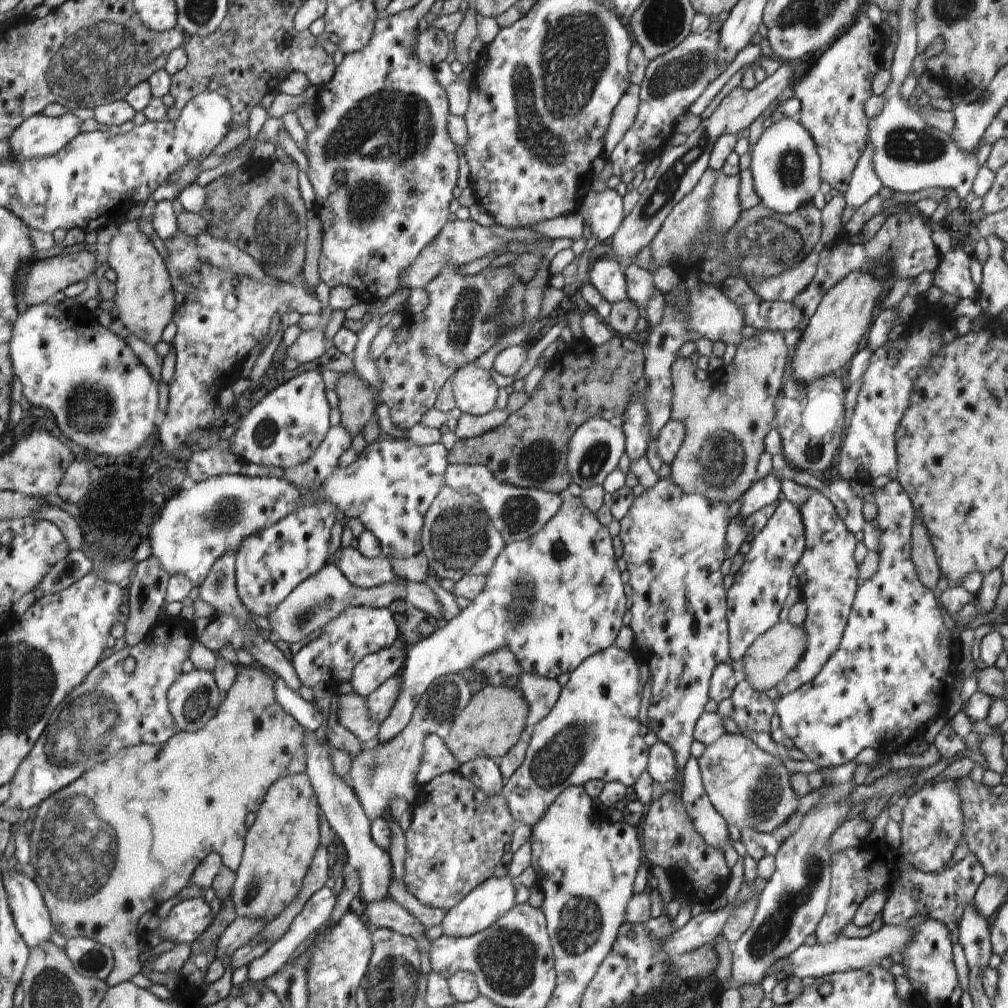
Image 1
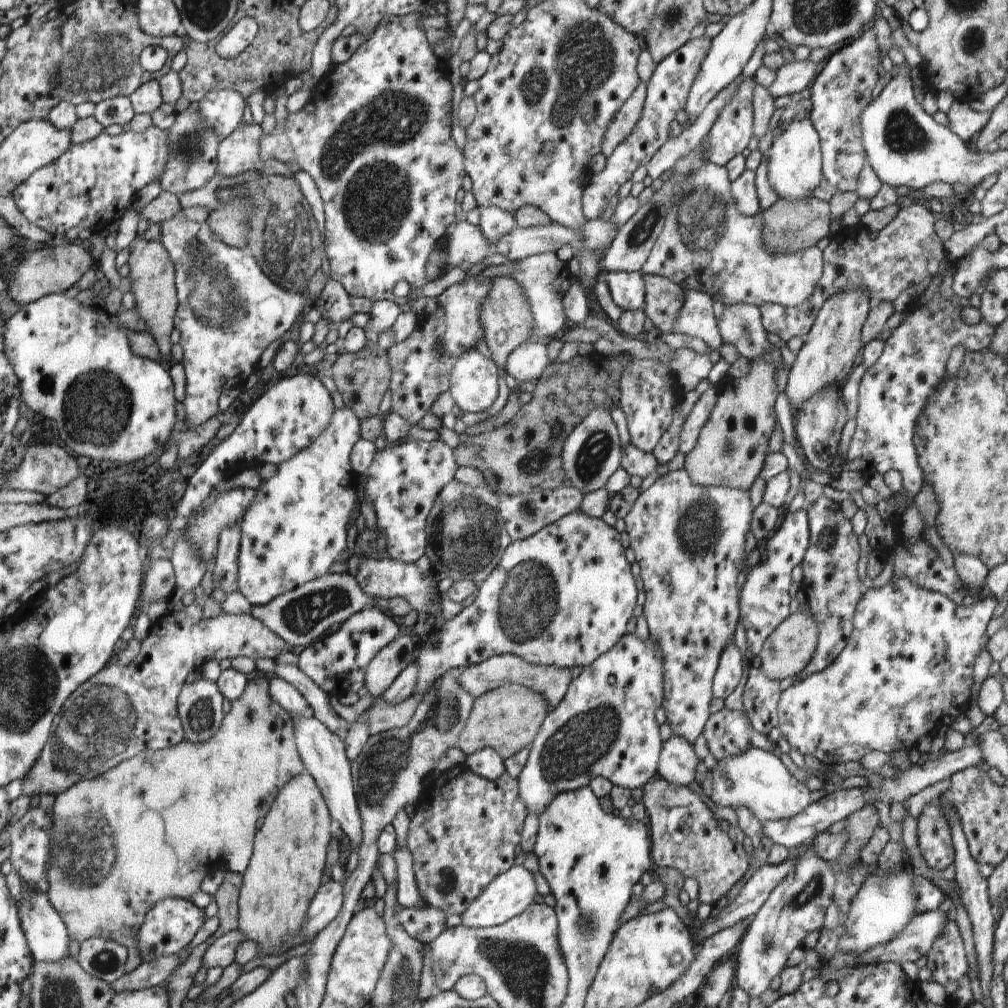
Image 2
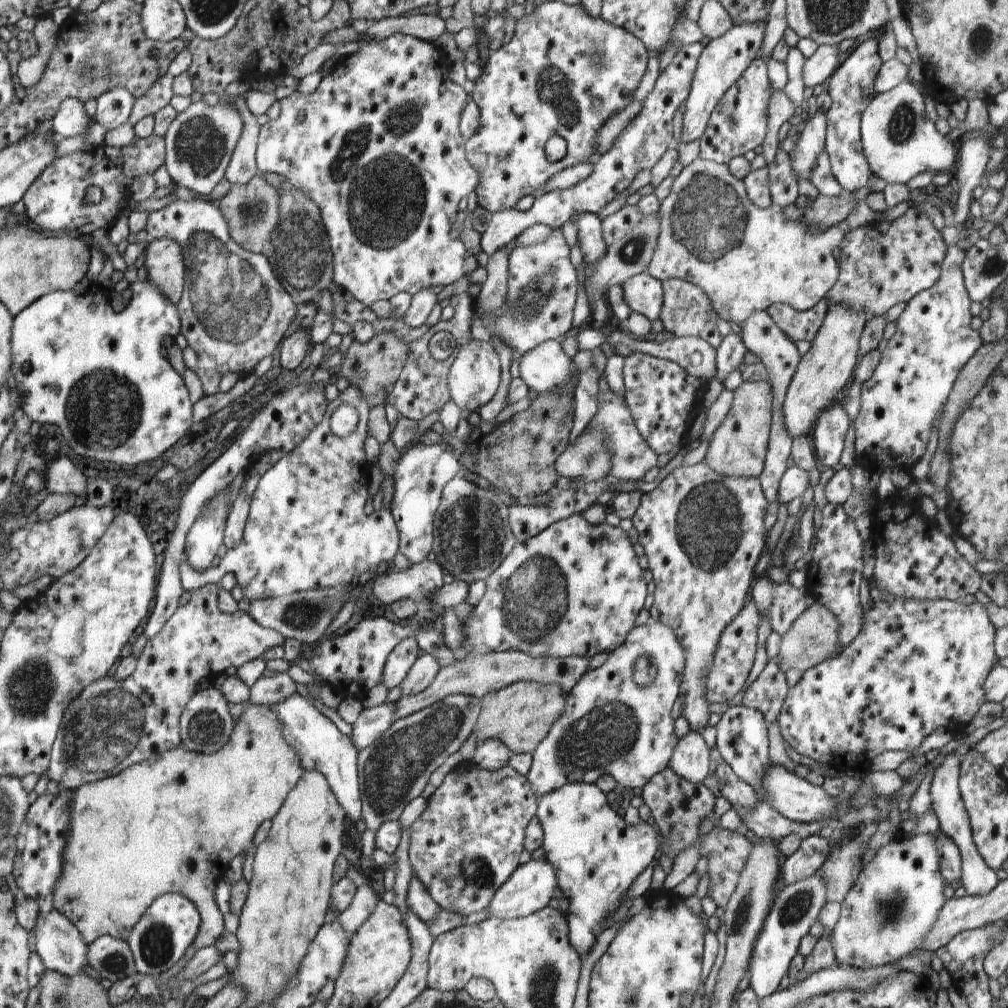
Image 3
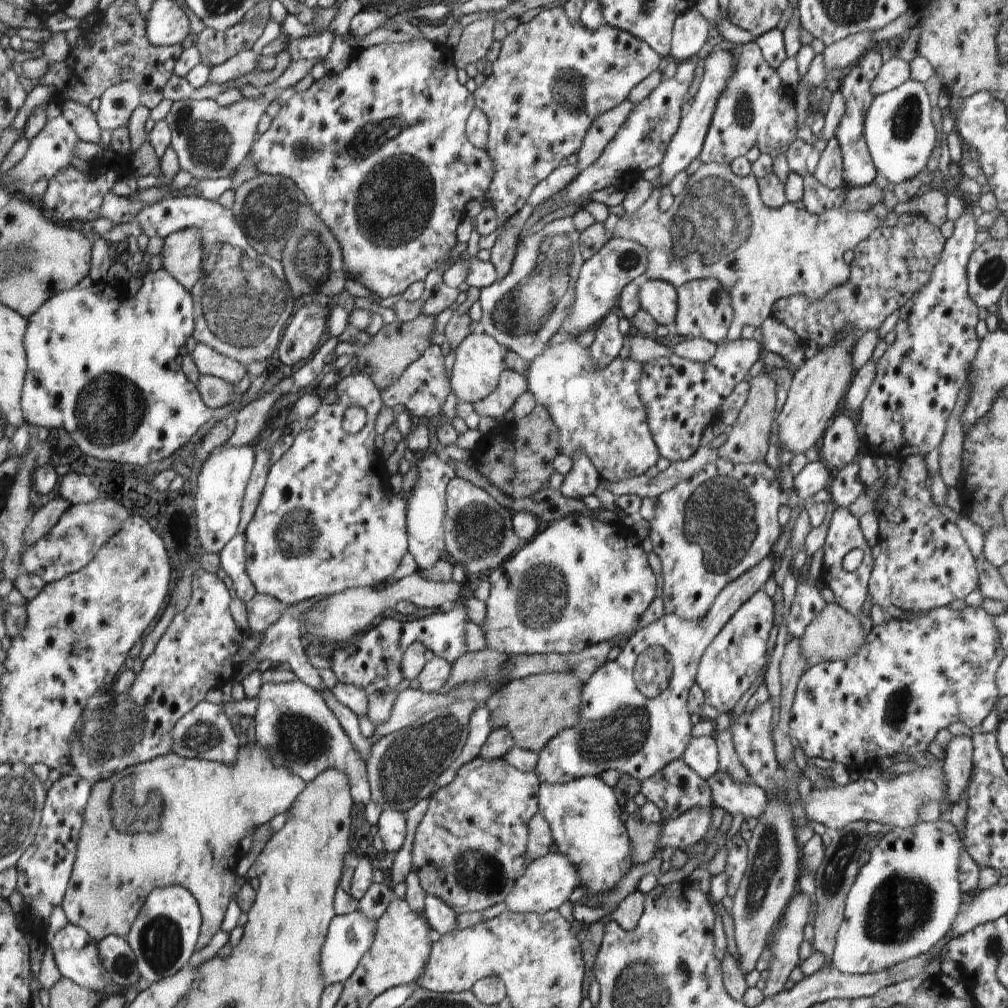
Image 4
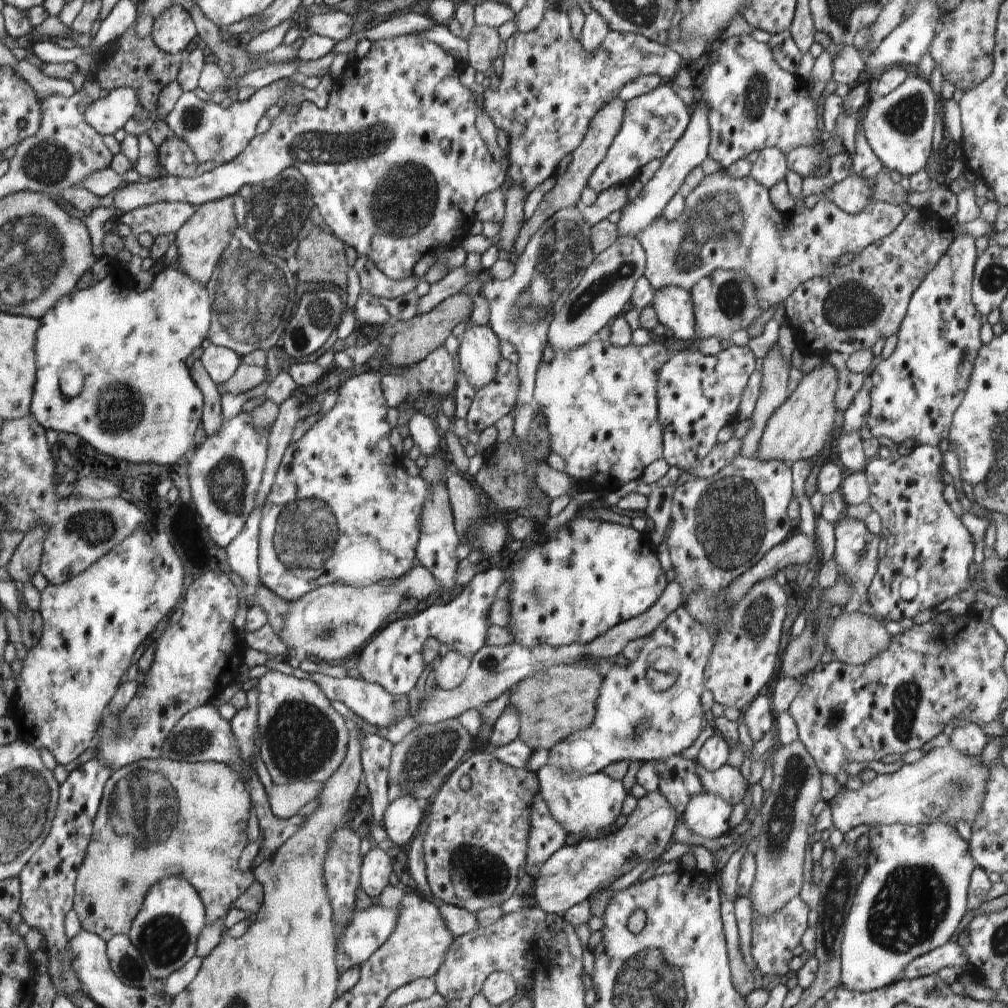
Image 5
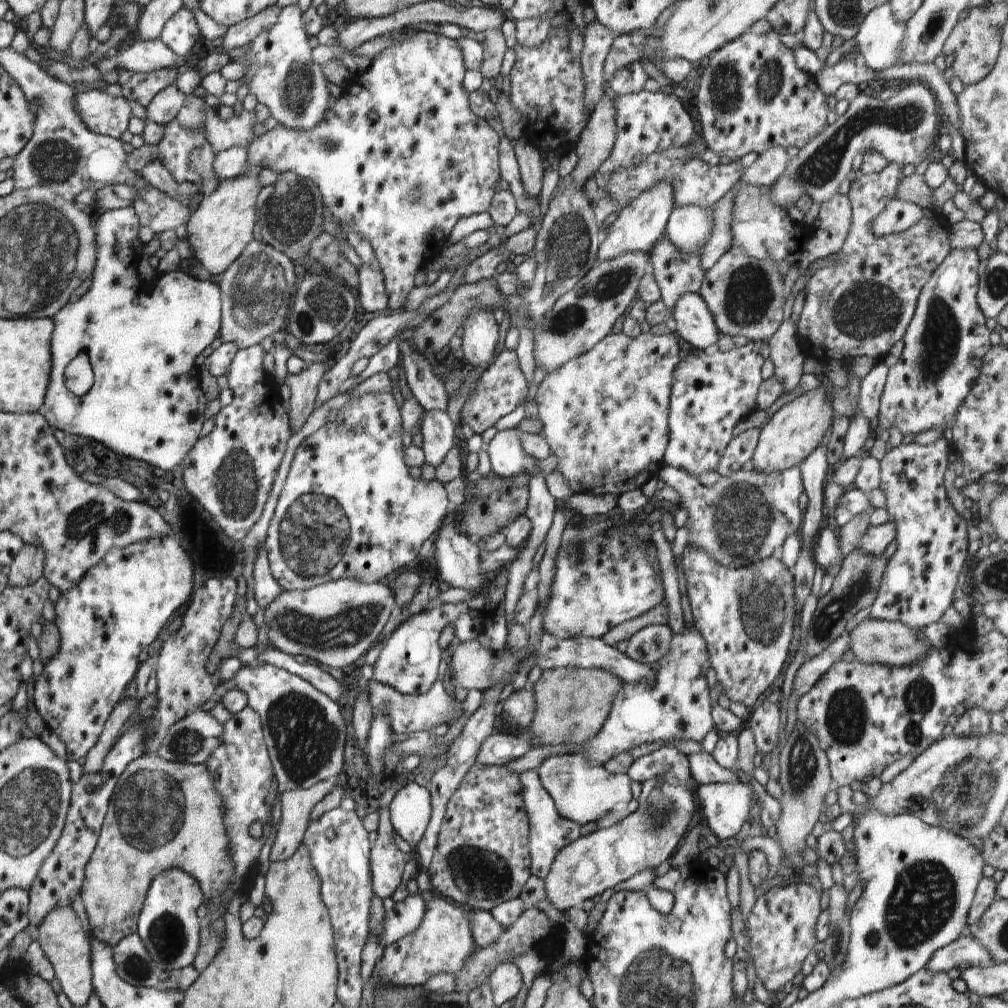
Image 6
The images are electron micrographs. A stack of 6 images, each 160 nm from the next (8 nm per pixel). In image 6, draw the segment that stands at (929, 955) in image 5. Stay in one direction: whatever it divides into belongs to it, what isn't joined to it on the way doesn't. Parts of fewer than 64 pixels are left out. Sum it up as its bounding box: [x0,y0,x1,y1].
[925,936,994,972]

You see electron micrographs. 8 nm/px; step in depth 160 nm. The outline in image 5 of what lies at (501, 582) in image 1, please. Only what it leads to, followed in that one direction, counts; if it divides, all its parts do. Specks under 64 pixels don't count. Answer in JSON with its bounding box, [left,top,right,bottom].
[506,518,668,647]

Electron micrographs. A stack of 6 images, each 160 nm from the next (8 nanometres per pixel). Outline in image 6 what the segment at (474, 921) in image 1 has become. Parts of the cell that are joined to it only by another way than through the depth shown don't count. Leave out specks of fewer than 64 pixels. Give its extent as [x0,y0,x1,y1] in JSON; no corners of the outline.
[543,779,698,912]

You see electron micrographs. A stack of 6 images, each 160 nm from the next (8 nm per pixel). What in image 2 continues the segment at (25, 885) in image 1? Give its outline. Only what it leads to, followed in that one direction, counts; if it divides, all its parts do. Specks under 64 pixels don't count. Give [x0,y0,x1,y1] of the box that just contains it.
[19,888,70,961]

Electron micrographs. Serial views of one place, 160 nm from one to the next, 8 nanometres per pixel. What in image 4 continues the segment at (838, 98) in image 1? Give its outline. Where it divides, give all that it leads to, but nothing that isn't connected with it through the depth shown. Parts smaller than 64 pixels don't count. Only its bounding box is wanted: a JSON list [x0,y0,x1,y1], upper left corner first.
[834,45,882,188]

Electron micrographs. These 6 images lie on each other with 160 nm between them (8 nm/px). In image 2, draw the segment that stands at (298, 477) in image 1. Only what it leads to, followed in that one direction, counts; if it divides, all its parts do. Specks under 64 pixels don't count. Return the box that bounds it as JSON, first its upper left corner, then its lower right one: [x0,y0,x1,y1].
[237,409,360,606]

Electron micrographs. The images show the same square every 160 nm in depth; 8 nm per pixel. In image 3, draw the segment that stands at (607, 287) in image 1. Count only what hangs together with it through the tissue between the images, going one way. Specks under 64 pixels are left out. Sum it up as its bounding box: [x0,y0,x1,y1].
[621,272,663,322]

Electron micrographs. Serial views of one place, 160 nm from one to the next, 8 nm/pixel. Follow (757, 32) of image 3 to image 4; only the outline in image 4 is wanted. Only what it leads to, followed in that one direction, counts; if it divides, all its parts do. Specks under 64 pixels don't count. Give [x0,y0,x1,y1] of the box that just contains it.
[654,46,737,188]

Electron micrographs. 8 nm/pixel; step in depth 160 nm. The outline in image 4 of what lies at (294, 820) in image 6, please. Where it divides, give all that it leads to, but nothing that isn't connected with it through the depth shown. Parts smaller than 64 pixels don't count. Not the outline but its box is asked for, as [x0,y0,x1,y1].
[61,742,306,952]

